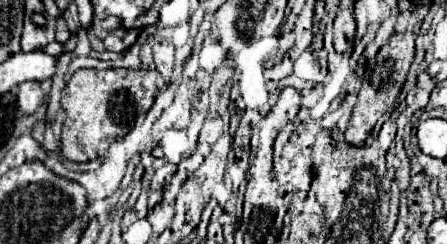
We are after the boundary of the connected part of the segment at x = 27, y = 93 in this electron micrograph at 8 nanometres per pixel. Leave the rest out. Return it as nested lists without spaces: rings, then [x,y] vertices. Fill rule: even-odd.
[[[25,81],[19,85],[17,103],[21,113],[35,113],[37,107],[43,103],[43,91],[37,81]]]

